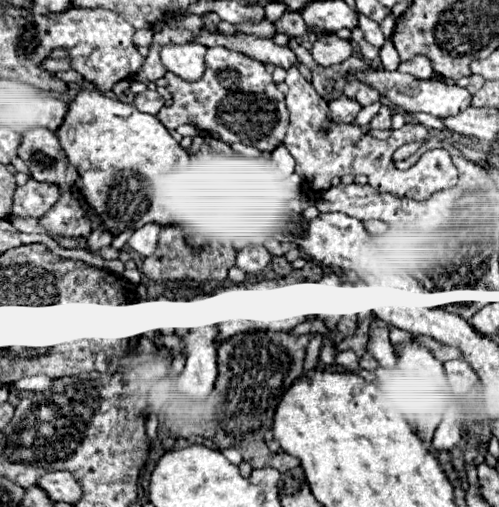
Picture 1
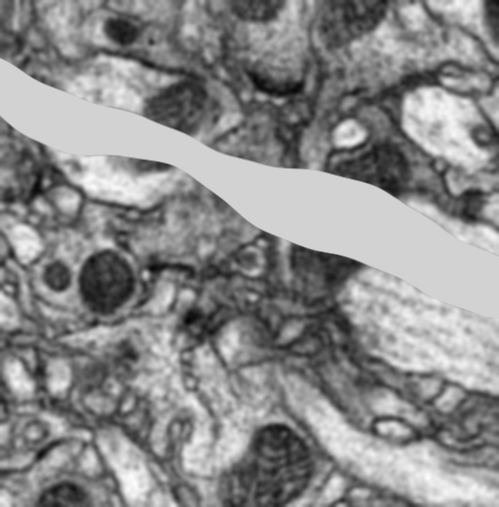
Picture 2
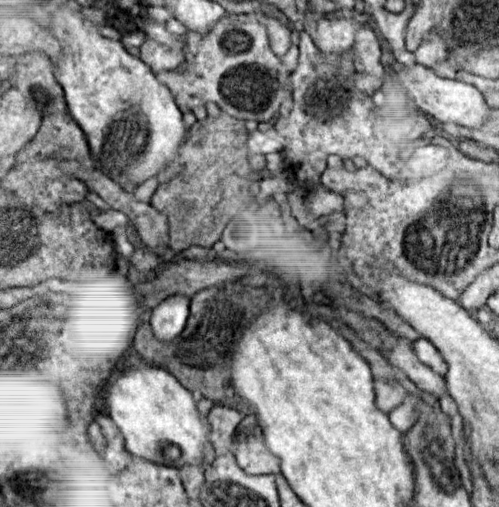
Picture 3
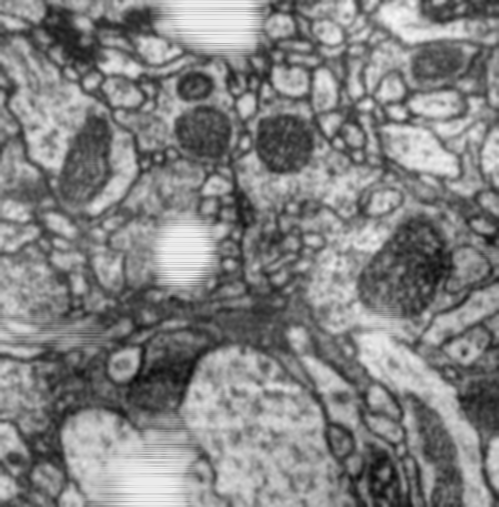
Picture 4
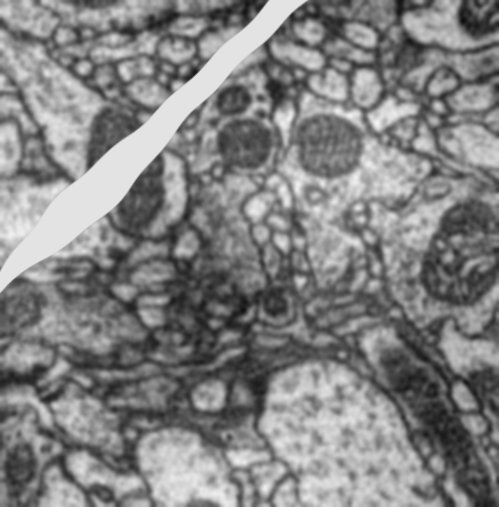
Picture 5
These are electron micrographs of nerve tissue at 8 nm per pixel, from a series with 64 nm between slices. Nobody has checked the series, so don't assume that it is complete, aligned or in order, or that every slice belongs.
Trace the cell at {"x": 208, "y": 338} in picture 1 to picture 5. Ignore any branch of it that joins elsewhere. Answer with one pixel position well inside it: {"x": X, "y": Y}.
{"x": 210, "y": 396}

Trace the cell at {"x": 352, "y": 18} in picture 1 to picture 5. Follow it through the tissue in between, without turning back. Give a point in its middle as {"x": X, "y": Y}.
{"x": 312, "y": 31}

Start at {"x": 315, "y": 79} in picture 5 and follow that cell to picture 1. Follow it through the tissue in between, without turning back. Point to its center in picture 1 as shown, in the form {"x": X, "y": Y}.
{"x": 327, "y": 51}

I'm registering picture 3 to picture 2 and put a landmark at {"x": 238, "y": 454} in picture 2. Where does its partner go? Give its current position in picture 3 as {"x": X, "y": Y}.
{"x": 429, "y": 206}

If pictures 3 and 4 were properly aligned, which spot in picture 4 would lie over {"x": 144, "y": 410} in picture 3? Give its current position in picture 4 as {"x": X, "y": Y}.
{"x": 98, "y": 451}

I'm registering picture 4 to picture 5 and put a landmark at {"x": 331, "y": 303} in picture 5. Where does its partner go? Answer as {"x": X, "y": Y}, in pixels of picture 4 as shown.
{"x": 256, "y": 287}

